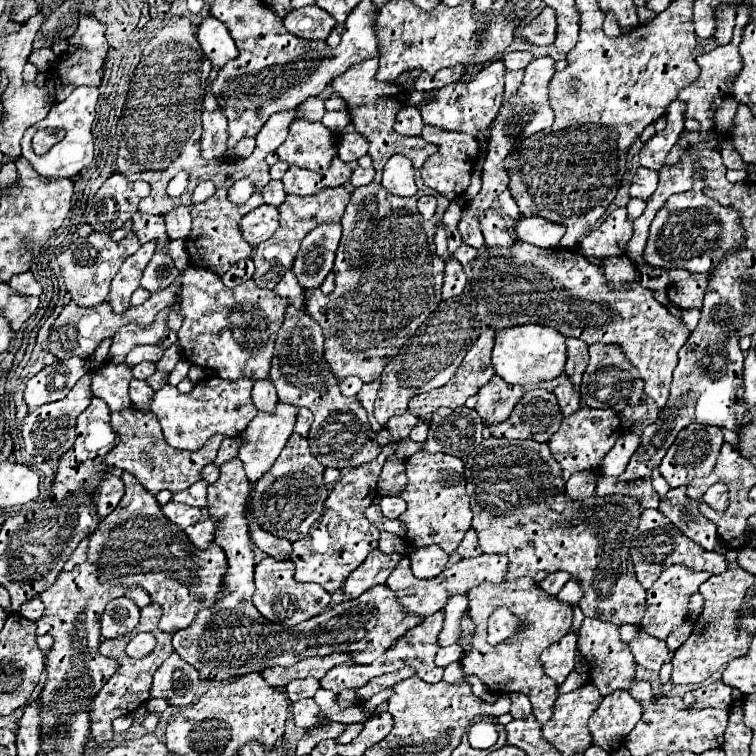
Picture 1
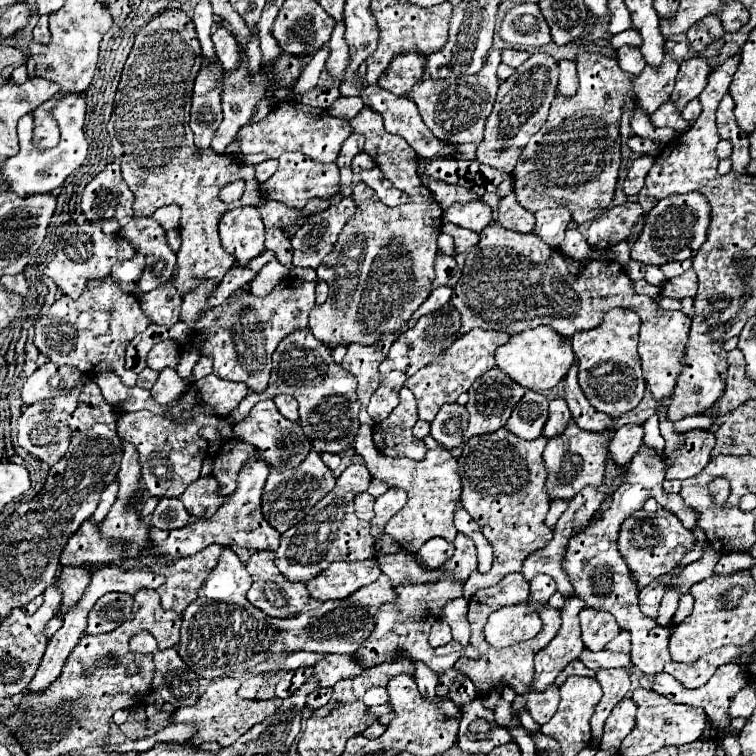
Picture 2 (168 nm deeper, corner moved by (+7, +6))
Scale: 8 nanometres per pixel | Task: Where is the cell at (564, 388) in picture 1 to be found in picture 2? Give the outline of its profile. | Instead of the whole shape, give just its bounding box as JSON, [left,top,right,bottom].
[543,399,571,439]

